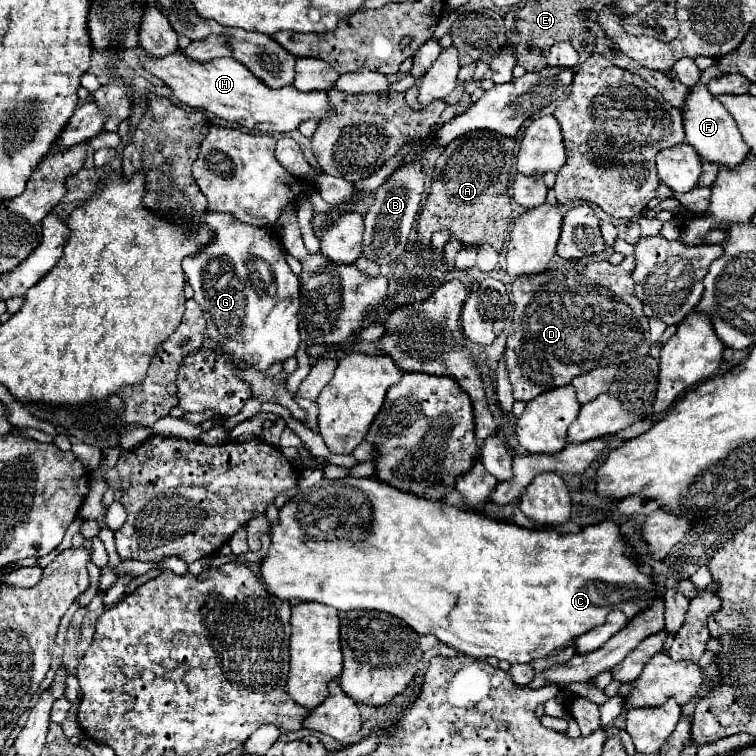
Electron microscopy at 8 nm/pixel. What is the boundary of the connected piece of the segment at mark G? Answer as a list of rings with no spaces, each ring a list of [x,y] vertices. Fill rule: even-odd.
[[[208,212],[204,222],[216,230],[216,240],[204,246],[198,254],[182,260],[182,270],[188,278],[188,284],[194,290],[194,300],[200,304],[206,318],[206,334],[216,340],[226,354],[232,354],[238,360],[244,360],[258,370],[268,370],[276,360],[288,360],[296,354],[300,346],[298,334],[298,310],[300,310],[300,288],[298,276],[290,270],[284,258],[284,248],[274,230],[256,228],[244,222],[238,222],[230,214]]]

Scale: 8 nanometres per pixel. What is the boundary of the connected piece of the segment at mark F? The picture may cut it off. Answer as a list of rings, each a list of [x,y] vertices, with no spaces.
[[[696,84],[690,88],[690,94],[686,96],[686,106],[682,106],[680,112],[684,120],[686,144],[690,144],[700,158],[726,166],[736,166],[746,158],[748,146],[742,142],[738,128],[734,126],[734,118],[730,118],[730,112],[720,104],[718,98],[708,92],[704,84]]]

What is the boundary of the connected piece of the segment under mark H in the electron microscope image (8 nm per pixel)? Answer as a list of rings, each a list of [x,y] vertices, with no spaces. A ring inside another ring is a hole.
[[[182,48],[176,52],[154,58],[148,54],[140,54],[142,68],[160,78],[172,94],[186,106],[192,106],[196,110],[212,112],[232,124],[238,124],[252,132],[262,132],[262,128],[268,132],[290,132],[298,128],[298,124],[306,118],[320,120],[322,116],[330,116],[330,104],[326,92],[300,92],[294,86],[284,86],[280,90],[268,88],[264,82],[260,82],[246,66],[242,66],[234,58],[214,58],[210,62],[194,62],[184,54]]]

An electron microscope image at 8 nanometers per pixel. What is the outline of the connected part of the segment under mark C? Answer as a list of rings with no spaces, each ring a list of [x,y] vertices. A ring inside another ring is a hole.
[[[348,476],[342,480],[330,480],[326,486],[312,486],[312,488],[300,490],[290,502],[286,502],[278,510],[278,514],[280,514],[278,522],[270,530],[270,548],[260,562],[260,576],[258,576],[258,580],[272,596],[282,600],[296,598],[296,600],[320,602],[340,612],[348,612],[354,608],[388,612],[404,620],[418,634],[432,634],[446,646],[462,654],[468,654],[472,658],[494,656],[498,660],[508,660],[510,664],[532,662],[536,658],[544,658],[552,654],[558,648],[564,648],[584,632],[600,626],[606,620],[610,610],[620,610],[630,620],[638,612],[646,610],[656,598],[650,574],[640,572],[634,558],[624,556],[626,544],[620,536],[618,526],[610,520],[596,526],[586,526],[578,534],[558,534],[556,530],[528,530],[510,522],[500,522],[500,520],[482,516],[474,510],[448,506],[444,502],[426,502],[426,498],[414,498],[414,494],[402,494],[402,490],[394,490],[394,486],[386,486],[384,482],[378,482],[378,478],[372,478],[372,476],[370,478]]]

